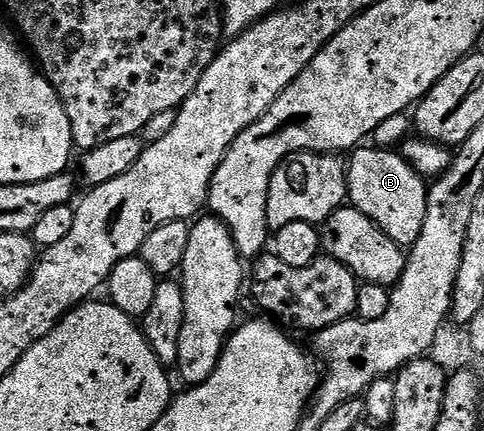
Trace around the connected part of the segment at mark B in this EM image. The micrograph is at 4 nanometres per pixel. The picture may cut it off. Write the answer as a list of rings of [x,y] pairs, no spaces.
[[[359,146],[348,156],[346,191],[349,203],[384,230],[388,238],[403,246],[414,244],[424,230],[427,181],[397,151],[366,147]]]

